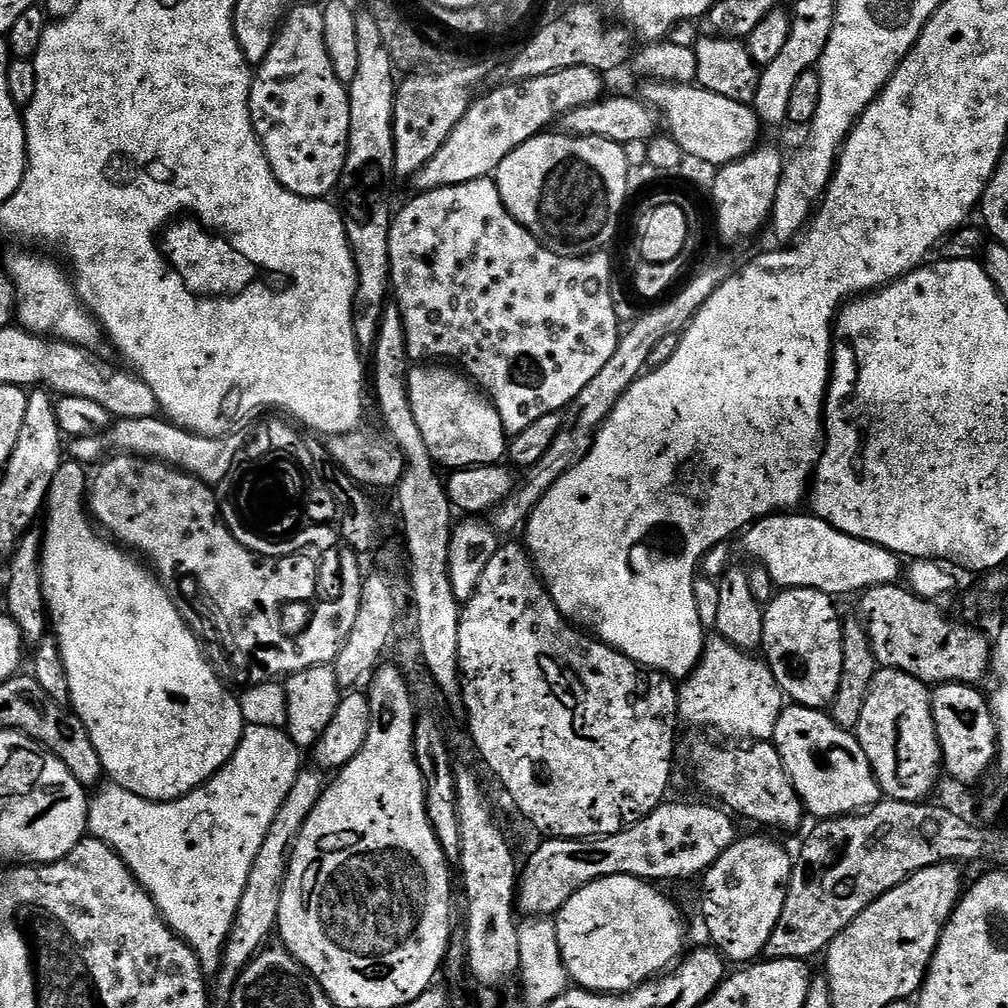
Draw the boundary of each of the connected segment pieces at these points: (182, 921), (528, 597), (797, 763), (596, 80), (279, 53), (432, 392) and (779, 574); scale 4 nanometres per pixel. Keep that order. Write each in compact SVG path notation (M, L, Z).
M249 724L232 757L202 787L195 788L181 800L148 800L111 782L105 783L95 793L97 796L91 797L88 832L103 844L109 844L123 858L139 884L152 895L173 932L195 950L205 973L215 973L222 963L254 858L258 858L258 850L262 850L262 842L266 842L266 834L278 810L282 810L286 794L290 794L301 774L300 754L301 749L284 728Z
M501 543L497 547L496 552L490 558L490 562L486 562L486 570L482 570L482 578L476 587L476 593L466 601L460 613L460 625L458 626L458 658L460 659L460 678L462 681L462 699L464 701L464 712L468 716L468 728L472 731L472 740L476 743L476 748L480 751L482 759L488 763L488 768L494 775L500 779L502 787L508 791L510 799L516 803L516 808L537 828L543 835L548 838L559 838L562 840L591 840L597 836L613 836L623 830L623 828L631 828L637 824L644 816L649 816L656 808L665 803L668 792L668 783L672 780L672 751L676 748L676 724L678 725L678 688L669 677L662 672L654 672L645 670L640 665L634 663L629 656L623 656L621 652L617 652L615 648L604 644L598 638L585 634L579 627L573 626L569 621L564 619L558 609L554 606L552 595L548 589L544 587L544 581L540 579L536 566L532 562L532 557L528 555L523 547L520 548L516 544Z
M786 706L778 718L778 726L774 726L771 743L780 749L780 757L786 766L786 774L792 779L794 790L800 796L805 809L811 815L813 812L816 818L859 814L880 803L882 799L880 786L865 751L862 750L855 735L849 729L838 727L827 711Z
M571 68L542 74L542 78L508 82L475 99L442 149L413 176L412 183L421 192L487 179L507 154L525 141L551 129L570 110L598 102L605 95L604 80L605 77L592 68Z
M300 4L285 15L266 58L255 69L250 90L250 118L266 158L282 186L307 200L327 197L341 183L350 138L350 102L345 84L334 74L322 30L323 7Z
M412 366L408 369L408 397L414 410L414 422L422 430L426 450L430 450L437 465L458 468L479 468L481 464L500 464L509 447L509 437L502 426L502 418L491 400L468 379L463 371L455 372L452 366Z
M773 514L756 521L739 537L744 552L750 561L758 562L769 571L777 589L809 588L824 592L833 598L848 596L851 592L862 594L867 588L877 588L887 584L897 583L902 576L902 560L896 553L886 550L877 544L854 538L850 534L842 534L834 526L830 526L815 514L796 516L800 514Z

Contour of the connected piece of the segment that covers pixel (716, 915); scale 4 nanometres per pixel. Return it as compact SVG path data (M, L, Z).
M748 836L737 839L718 862L708 867L702 877L704 924L713 940L709 941L725 961L744 966L763 957L766 942L770 942L774 926L782 918L782 906L786 906L793 863L782 845L764 836Z

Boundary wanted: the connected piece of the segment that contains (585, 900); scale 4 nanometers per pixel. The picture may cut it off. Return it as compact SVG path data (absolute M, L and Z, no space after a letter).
M607 876L598 878L582 890L578 890L565 904L563 904L556 913L556 933L558 934L558 946L562 954L562 962L566 966L571 983L573 985L585 988L588 992L602 992L605 994L619 994L621 992L632 992L639 984L646 984L649 980L669 971L685 955L684 948L684 920L680 917L680 912L676 909L676 904L664 892L659 892L655 883L640 880L636 876Z

